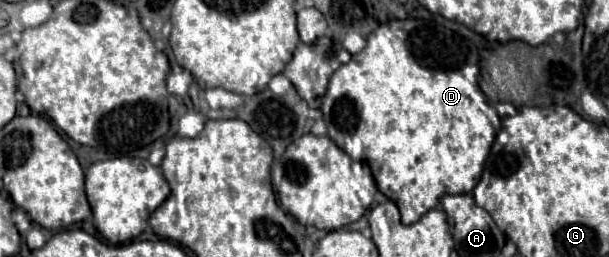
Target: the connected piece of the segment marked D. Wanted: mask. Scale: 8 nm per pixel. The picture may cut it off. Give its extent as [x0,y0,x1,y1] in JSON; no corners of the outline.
[321,19,501,225]

